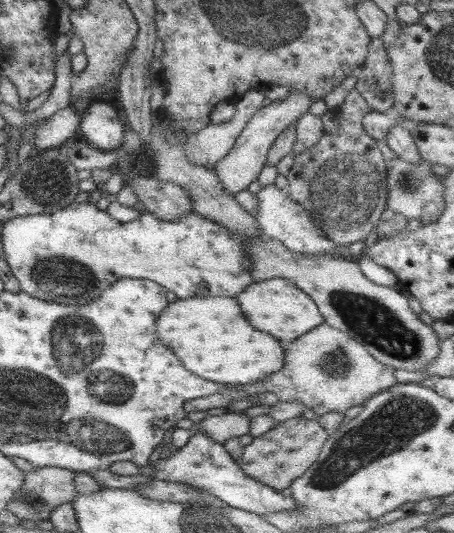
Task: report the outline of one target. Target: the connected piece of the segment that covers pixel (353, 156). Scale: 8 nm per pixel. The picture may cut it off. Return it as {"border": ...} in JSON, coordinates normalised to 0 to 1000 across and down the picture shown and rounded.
{"border":[[[782,163],[769,167],[758,191],[742,205],[729,206],[742,210],[747,238],[733,244],[714,244],[707,261],[689,276],[650,291],[648,308],[630,330],[637,340],[632,364],[643,375],[665,385],[674,398],[681,398],[716,445],[742,460],[764,462],[764,480],[784,486],[800,477],[804,448],[815,433],[830,426],[837,403],[852,388],[855,302],[833,278],[830,265],[808,253],[800,242],[800,218],[819,205],[804,186],[786,174]]]}

